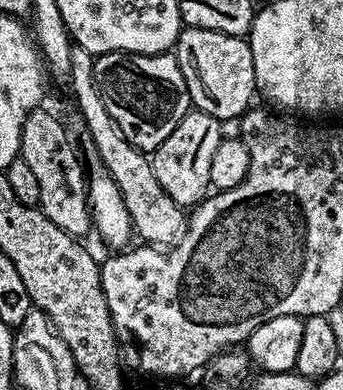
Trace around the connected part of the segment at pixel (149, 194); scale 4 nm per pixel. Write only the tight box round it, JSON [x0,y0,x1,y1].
[67,45,188,248]

